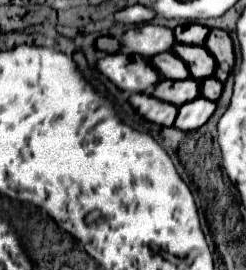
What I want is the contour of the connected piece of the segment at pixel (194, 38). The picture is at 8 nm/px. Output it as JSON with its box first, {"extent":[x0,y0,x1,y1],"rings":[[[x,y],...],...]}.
{"extent":[174,22,210,46],"rings":[[[194,22],[188,24],[188,26],[178,26],[178,28],[174,30],[176,40],[178,40],[180,44],[192,44],[192,46],[204,44],[208,32],[210,32],[210,28],[206,28],[206,26],[202,26],[202,24],[194,24]]]}

